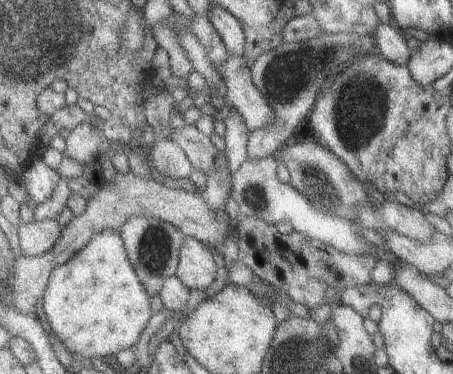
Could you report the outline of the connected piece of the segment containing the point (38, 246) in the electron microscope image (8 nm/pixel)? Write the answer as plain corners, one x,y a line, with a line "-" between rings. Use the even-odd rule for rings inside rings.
56,219
22,223
17,228
21,253
27,257
42,256
58,242
63,228

